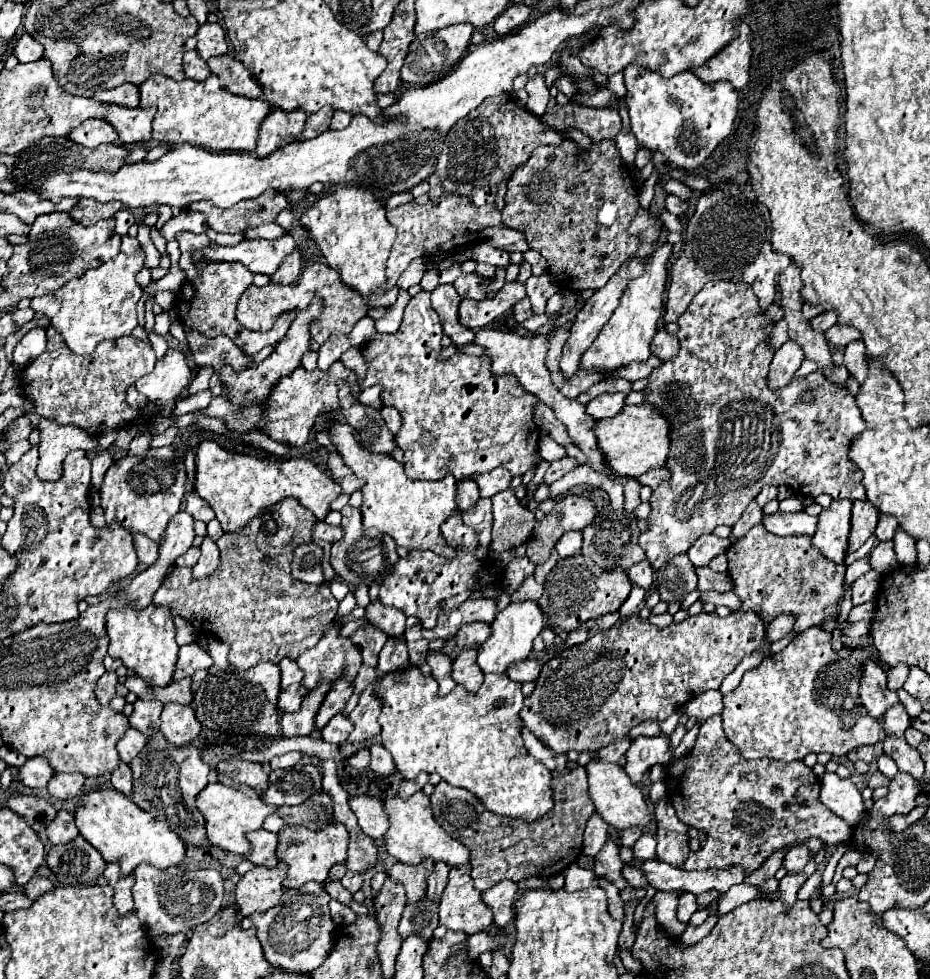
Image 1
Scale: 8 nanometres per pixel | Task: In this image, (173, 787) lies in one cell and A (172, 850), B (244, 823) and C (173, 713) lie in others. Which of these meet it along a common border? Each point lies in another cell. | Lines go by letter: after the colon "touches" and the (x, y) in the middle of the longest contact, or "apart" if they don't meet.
A: touches (158, 818)
B: touches (200, 811)
C: touches (173, 743)

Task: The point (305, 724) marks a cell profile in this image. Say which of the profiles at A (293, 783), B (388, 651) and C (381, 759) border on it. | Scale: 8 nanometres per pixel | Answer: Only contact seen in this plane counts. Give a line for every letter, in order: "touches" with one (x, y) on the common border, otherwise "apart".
A: apart
B: apart
C: apart

